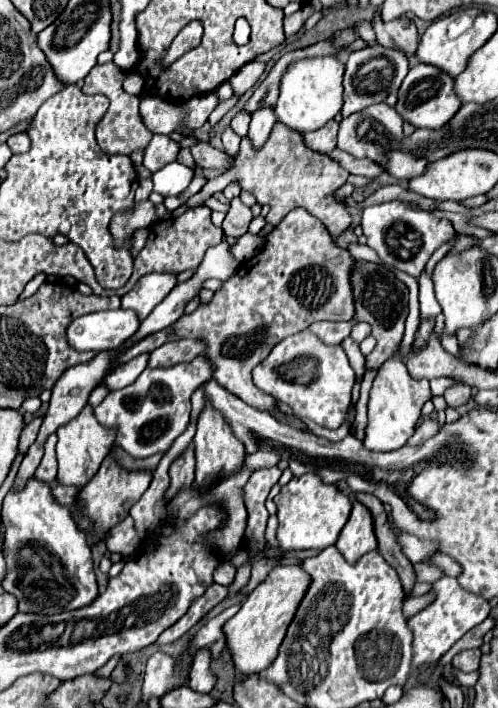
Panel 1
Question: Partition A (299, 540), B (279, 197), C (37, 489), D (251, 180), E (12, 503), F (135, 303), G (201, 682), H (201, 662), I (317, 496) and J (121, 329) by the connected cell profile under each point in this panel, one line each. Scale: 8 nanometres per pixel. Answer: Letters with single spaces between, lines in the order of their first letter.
A I
B D
C E
F
G H
J

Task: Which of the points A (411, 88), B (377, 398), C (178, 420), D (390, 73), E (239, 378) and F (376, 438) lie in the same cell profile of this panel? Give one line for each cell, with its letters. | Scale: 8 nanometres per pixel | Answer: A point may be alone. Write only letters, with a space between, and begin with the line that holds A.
A
B F
C
D
E

